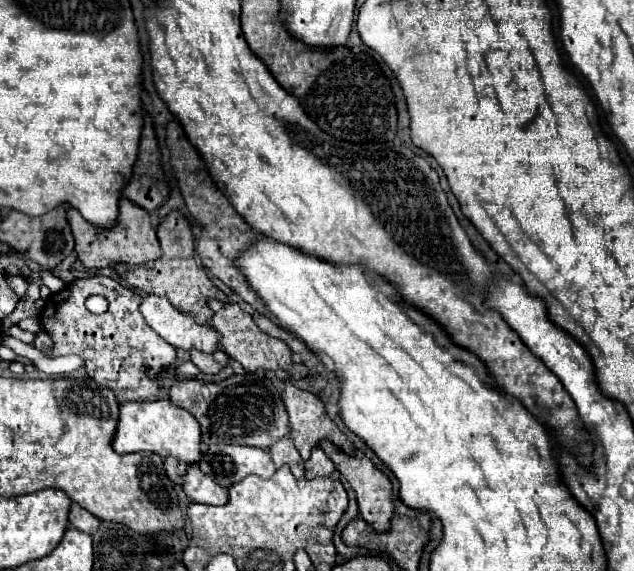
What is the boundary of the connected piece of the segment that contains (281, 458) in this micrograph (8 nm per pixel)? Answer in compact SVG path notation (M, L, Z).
M285 436L281 442L277 442L277 444L273 444L271 448L269 448L269 454L271 454L271 458L273 458L273 464L279 468L279 466L283 466L283 464L289 464L289 468L291 468L291 472L297 476L297 478L301 478L303 476L303 460L301 460L301 456L299 456L299 452L297 452L297 448L293 446L293 442Z

